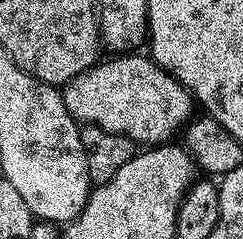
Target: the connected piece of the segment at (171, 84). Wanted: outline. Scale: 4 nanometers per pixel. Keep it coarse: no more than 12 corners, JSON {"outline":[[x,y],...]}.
{"outline":[[146,54],[100,60],[62,90],[80,124],[152,147],[194,114]]}

